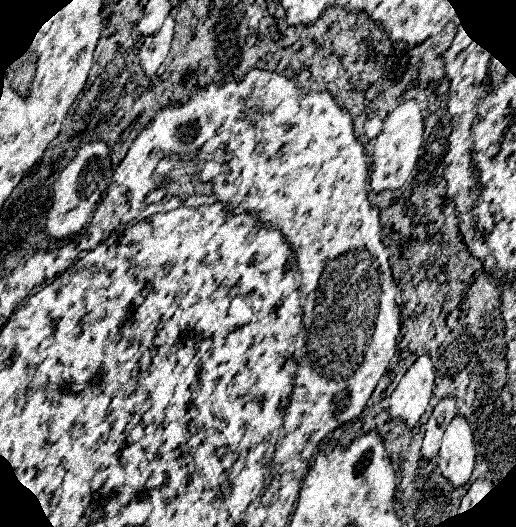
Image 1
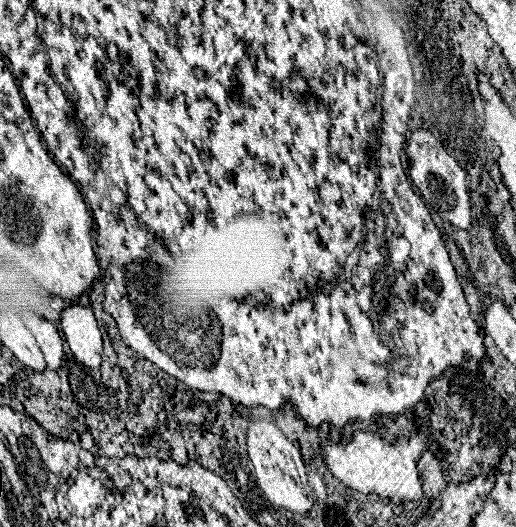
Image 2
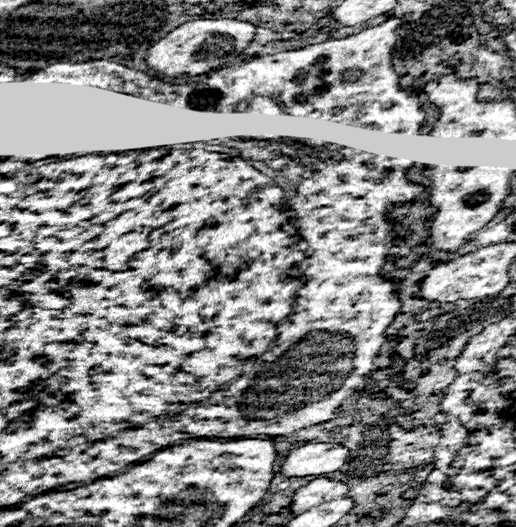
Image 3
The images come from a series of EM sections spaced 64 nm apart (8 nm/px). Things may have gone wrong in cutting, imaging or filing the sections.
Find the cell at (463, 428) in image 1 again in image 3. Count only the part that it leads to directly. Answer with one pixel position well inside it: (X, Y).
(304, 526)

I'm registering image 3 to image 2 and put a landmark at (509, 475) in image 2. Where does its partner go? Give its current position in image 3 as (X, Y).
(498, 16)

